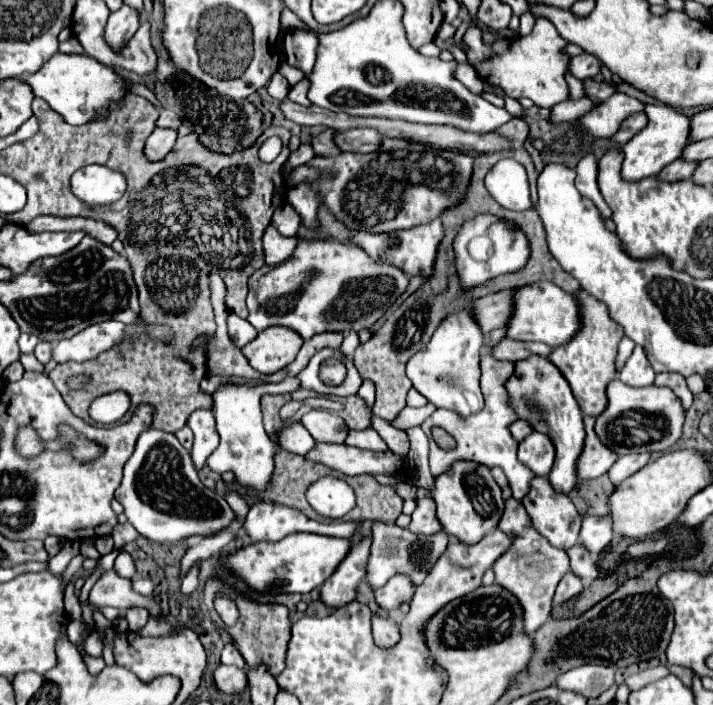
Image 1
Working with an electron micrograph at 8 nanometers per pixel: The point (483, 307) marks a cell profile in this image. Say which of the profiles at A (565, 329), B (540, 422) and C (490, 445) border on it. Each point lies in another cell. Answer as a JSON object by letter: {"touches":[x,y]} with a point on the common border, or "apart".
{"A":{"touches":[514,307]},"B":"apart","C":{"touches":[496,328]}}

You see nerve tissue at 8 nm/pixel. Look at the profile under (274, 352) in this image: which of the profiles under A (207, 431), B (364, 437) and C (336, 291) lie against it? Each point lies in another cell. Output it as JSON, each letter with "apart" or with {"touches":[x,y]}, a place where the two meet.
{"A":"apart","B":"apart","C":{"touches":[285,327]}}

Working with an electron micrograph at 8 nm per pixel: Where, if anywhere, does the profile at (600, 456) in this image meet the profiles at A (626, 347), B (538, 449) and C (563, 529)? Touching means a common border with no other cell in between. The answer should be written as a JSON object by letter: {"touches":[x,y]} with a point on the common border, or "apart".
{"A":"apart","B":"apart","C":"apart"}

